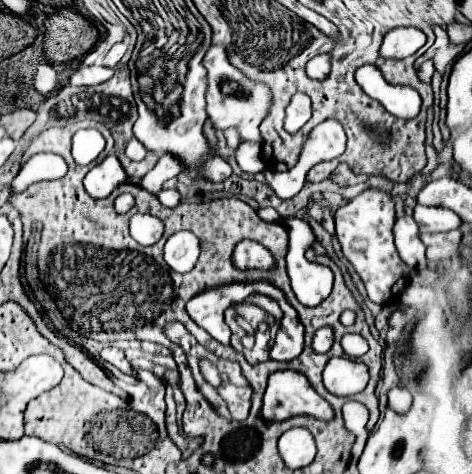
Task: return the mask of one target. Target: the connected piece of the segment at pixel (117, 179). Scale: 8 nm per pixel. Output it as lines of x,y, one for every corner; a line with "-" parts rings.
114,154
108,155
95,165
85,177
85,189
95,199
105,199
113,193
115,187
127,180
127,174

